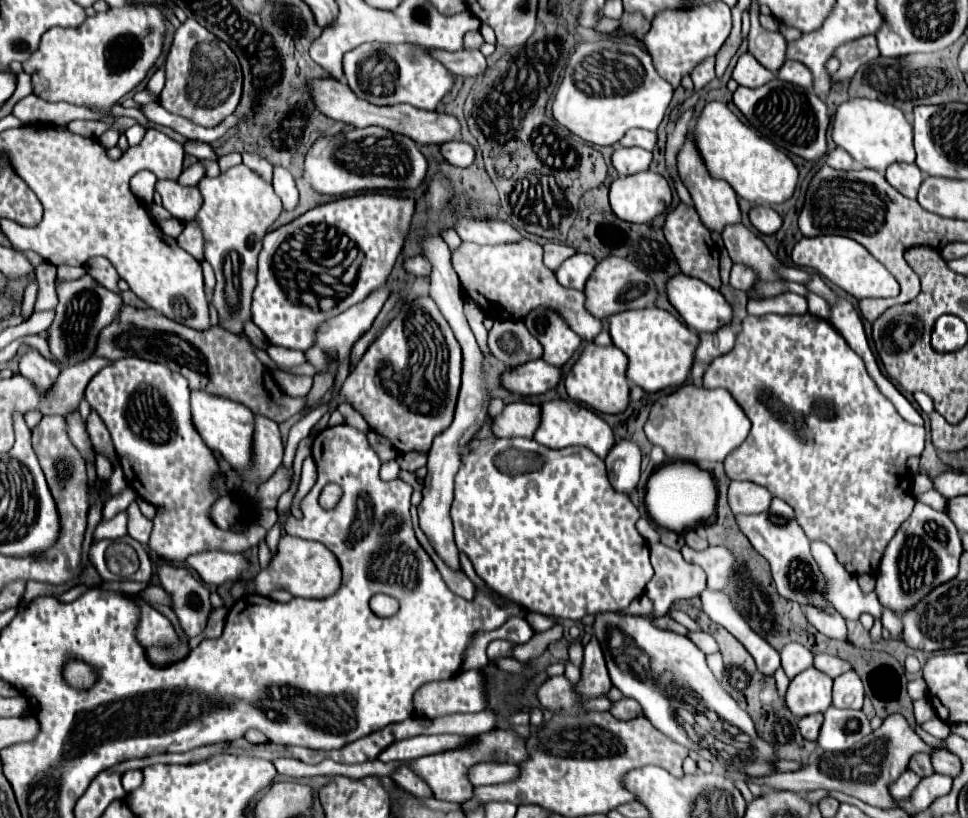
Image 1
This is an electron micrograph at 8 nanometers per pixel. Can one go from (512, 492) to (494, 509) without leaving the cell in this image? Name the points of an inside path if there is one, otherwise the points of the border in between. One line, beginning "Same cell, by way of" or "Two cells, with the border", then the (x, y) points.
Same cell, by way of (499, 496)

